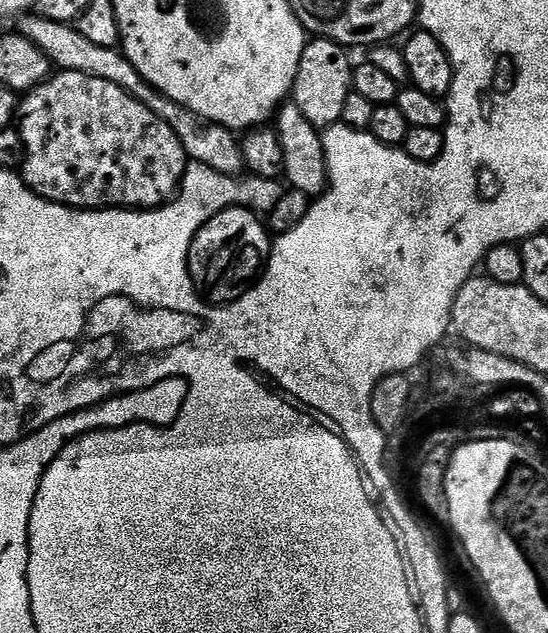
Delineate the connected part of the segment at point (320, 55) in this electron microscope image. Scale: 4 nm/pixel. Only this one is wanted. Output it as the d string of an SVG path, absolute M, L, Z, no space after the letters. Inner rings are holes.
M312 39L302 51L302 59L298 63L298 75L292 84L291 100L302 111L309 124L317 131L332 128L340 121L342 107L346 107L346 99L352 92L353 62L348 62L345 46L336 41Z

